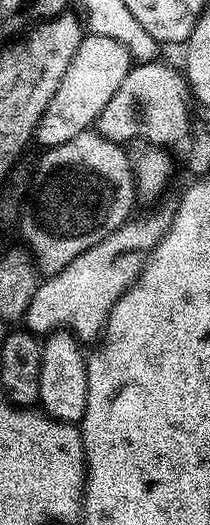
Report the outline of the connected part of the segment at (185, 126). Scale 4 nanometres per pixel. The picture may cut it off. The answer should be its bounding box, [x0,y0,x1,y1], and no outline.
[95,58,194,146]

